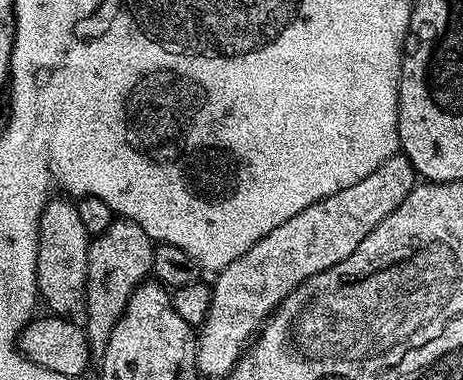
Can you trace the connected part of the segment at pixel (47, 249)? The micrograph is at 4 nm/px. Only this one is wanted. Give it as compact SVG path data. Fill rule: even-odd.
M50 199L41 211L37 239L37 290L50 313L69 318L74 315L72 312L80 313L85 303L91 237L79 218L76 203L72 199L64 199Z

